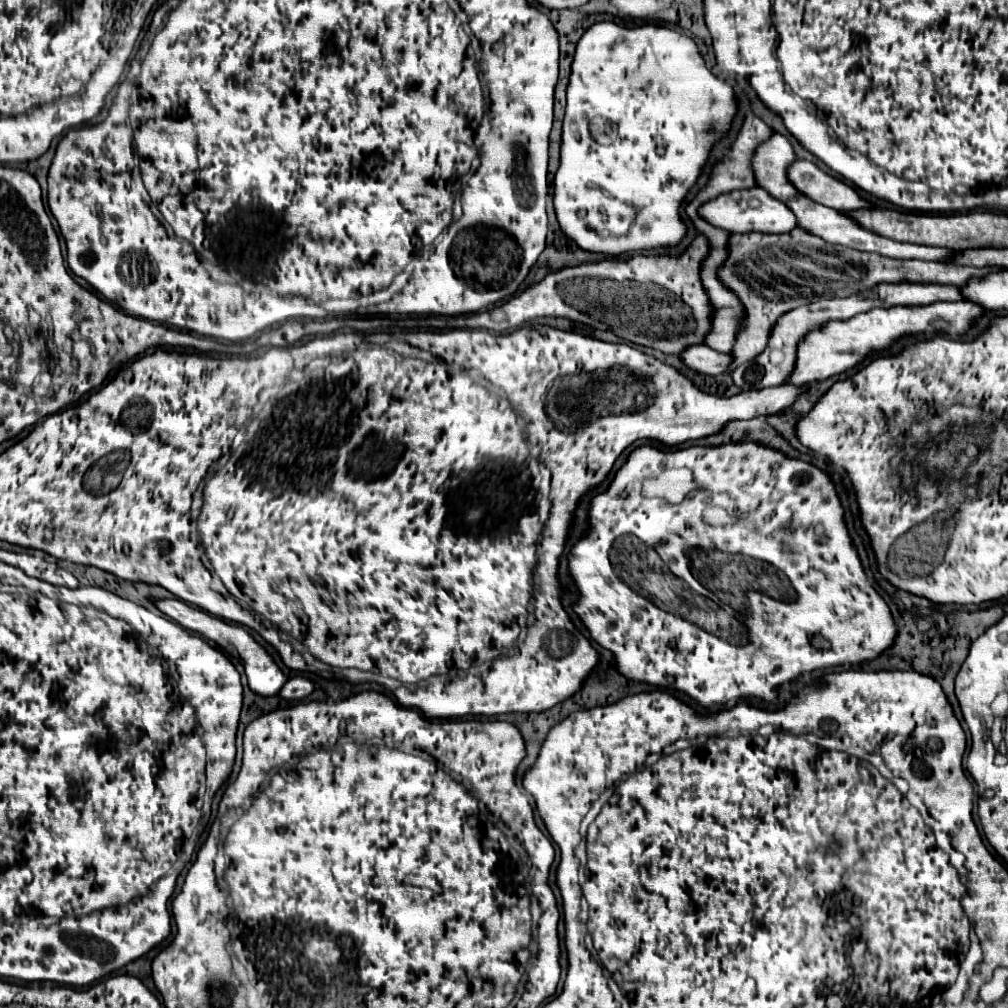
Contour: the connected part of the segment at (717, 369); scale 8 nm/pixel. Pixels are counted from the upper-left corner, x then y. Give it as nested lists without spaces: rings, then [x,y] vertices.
[[[706,345],[690,347],[690,351],[686,351],[686,355],[682,355],[682,359],[690,369],[704,373],[704,375],[726,375],[728,367],[734,361],[732,355],[718,353]]]

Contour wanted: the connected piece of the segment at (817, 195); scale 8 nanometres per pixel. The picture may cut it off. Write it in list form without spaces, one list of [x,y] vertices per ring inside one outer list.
[[[796,161],[790,167],[788,175],[790,175],[790,181],[798,187],[798,191],[802,191],[810,199],[826,207],[832,207],[838,211],[858,211],[858,209],[874,207],[870,201],[860,197],[856,189],[828,175],[812,161]]]

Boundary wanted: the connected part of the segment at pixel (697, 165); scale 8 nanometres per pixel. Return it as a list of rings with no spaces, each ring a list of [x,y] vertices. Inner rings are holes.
[[[600,21],[594,23],[578,41],[576,45],[576,53],[574,53],[574,61],[572,61],[572,73],[570,73],[570,83],[568,83],[568,99],[566,99],[566,117],[564,117],[564,127],[562,127],[562,145],[560,145],[560,167],[554,175],[554,211],[556,211],[556,219],[560,223],[562,233],[572,239],[580,249],[590,251],[590,253],[604,253],[604,255],[622,255],[622,253],[630,253],[630,251],[654,251],[654,249],[664,249],[664,247],[676,247],[680,245],[680,241],[686,237],[686,223],[680,217],[680,207],[684,197],[688,195],[688,191],[696,185],[696,181],[700,179],[706,161],[710,159],[712,147],[716,141],[726,139],[728,131],[732,129],[732,121],[736,117],[738,111],[738,101],[734,95],[734,89],[714,77],[710,73],[710,69],[706,67],[706,61],[702,59],[702,53],[698,49],[698,45],[684,33],[678,33],[674,29],[668,29],[664,25],[656,25],[656,23],[646,23],[640,27],[620,27],[612,21]],[[594,117],[604,117],[610,119],[612,123],[616,123],[616,139],[612,145],[604,147],[598,145],[592,137],[590,137],[590,123]]]

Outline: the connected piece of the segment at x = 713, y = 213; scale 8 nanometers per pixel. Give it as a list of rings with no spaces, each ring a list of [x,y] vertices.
[[[762,187],[746,189],[746,191],[732,191],[730,195],[722,195],[718,199],[712,199],[706,203],[700,211],[700,215],[710,221],[716,227],[722,227],[732,233],[748,233],[748,231],[762,231],[762,233],[784,233],[798,227],[796,215],[780,201],[774,199],[768,191]]]

